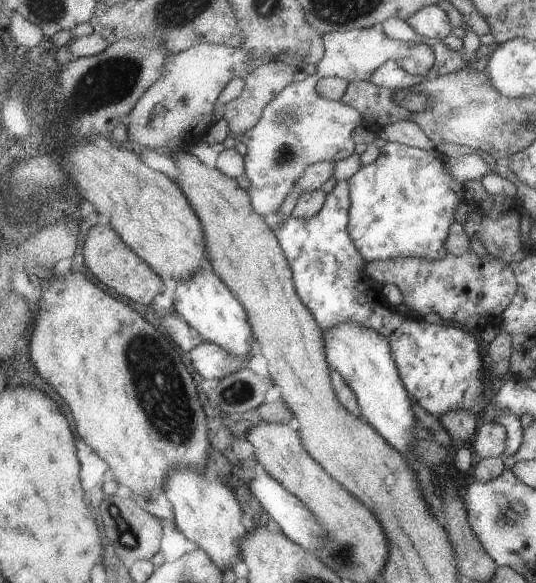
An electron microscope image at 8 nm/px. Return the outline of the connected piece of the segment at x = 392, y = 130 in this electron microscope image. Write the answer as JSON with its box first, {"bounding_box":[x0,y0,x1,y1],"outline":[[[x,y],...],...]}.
{"bounding_box":[378,121,436,151],"outline":[[[396,121],[386,125],[378,132],[379,137],[386,142],[399,142],[427,151],[433,151],[436,147],[436,144],[429,139],[424,129],[416,121]]]}

